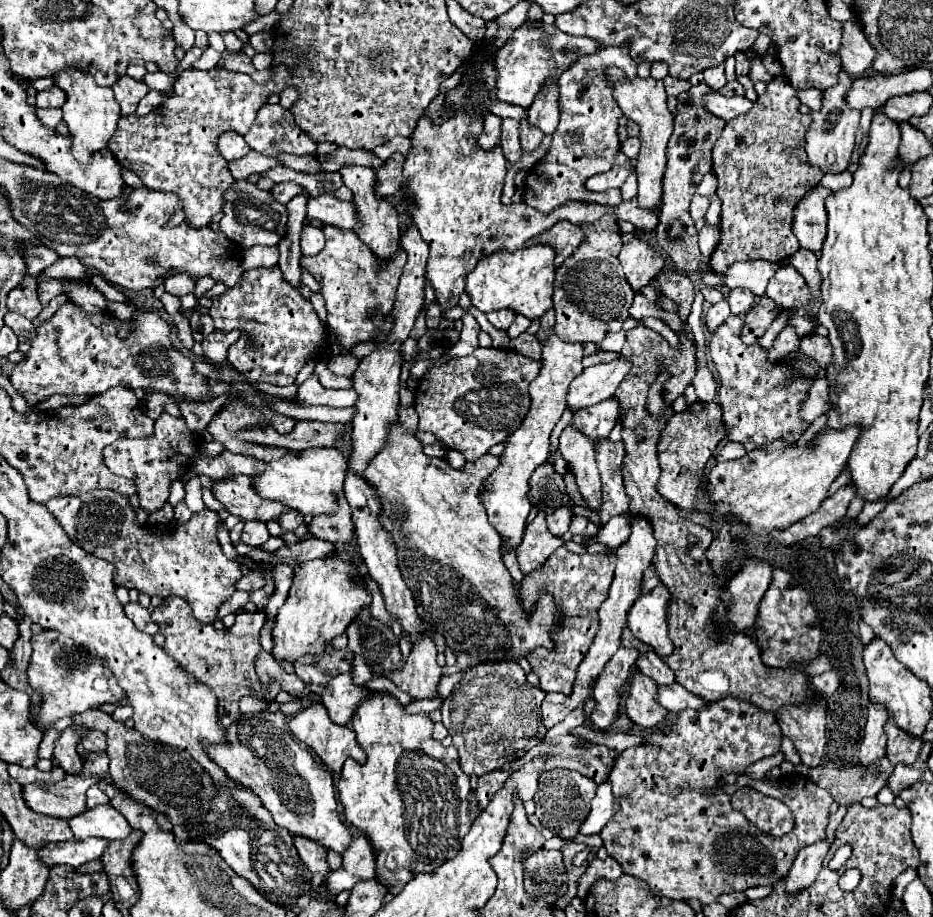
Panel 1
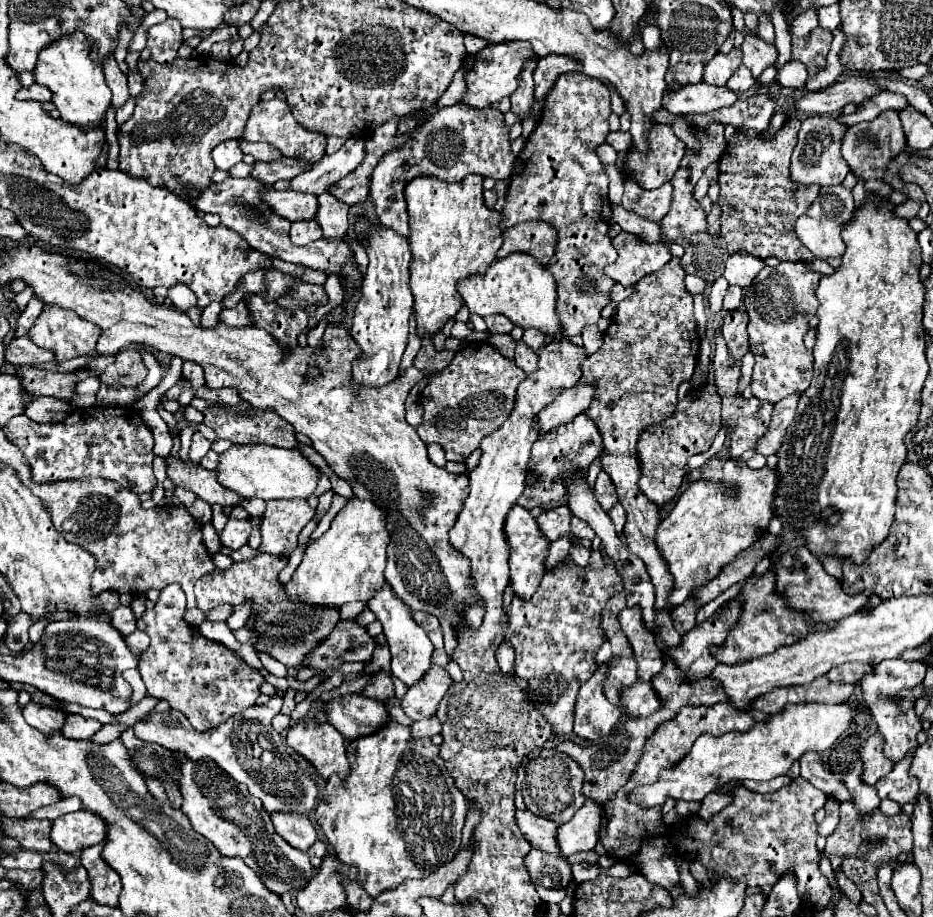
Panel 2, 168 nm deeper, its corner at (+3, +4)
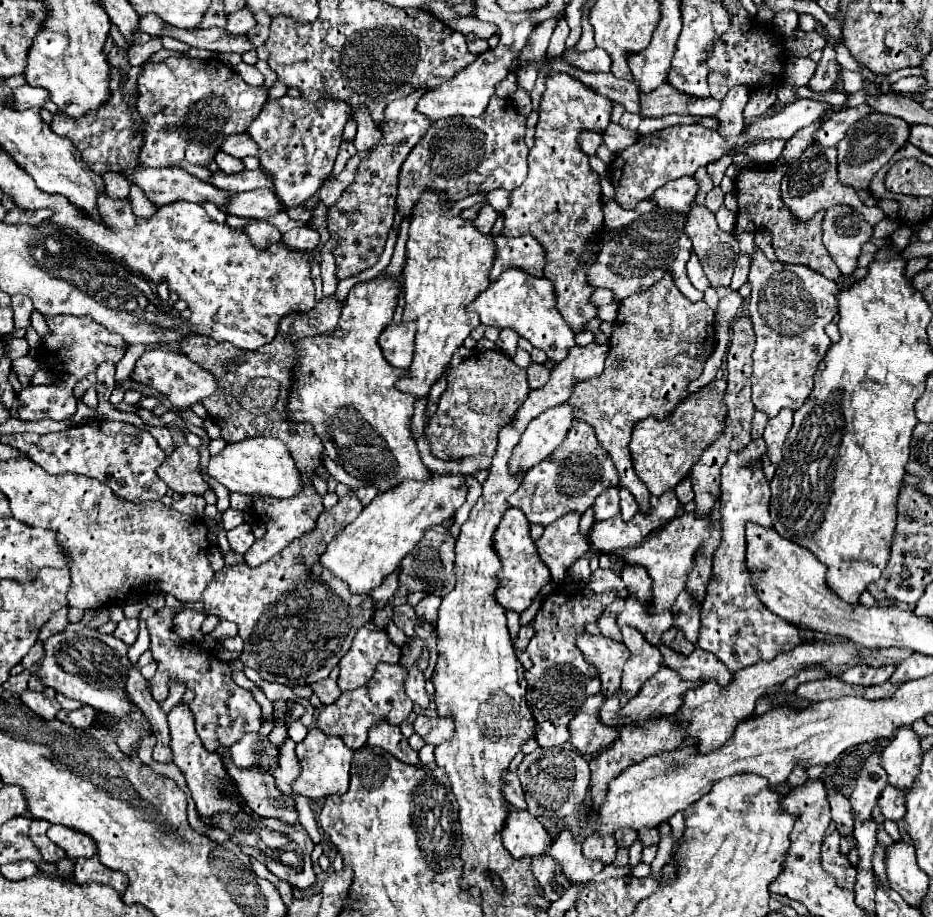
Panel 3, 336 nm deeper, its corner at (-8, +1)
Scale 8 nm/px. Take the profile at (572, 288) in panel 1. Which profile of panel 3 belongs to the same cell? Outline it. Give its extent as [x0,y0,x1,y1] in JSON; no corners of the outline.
[504,72,614,334]

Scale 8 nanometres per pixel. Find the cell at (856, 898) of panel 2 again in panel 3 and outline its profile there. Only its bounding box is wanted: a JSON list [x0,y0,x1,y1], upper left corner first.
[822,830,856,890]

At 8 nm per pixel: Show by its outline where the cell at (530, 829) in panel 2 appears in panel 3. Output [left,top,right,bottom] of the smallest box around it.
[502,772,528,812]

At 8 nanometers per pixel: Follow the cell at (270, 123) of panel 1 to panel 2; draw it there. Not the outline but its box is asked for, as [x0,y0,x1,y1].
[243,99,325,165]

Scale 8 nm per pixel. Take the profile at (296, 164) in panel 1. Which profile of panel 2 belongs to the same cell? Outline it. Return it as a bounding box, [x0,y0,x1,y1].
[239,137,281,161]

